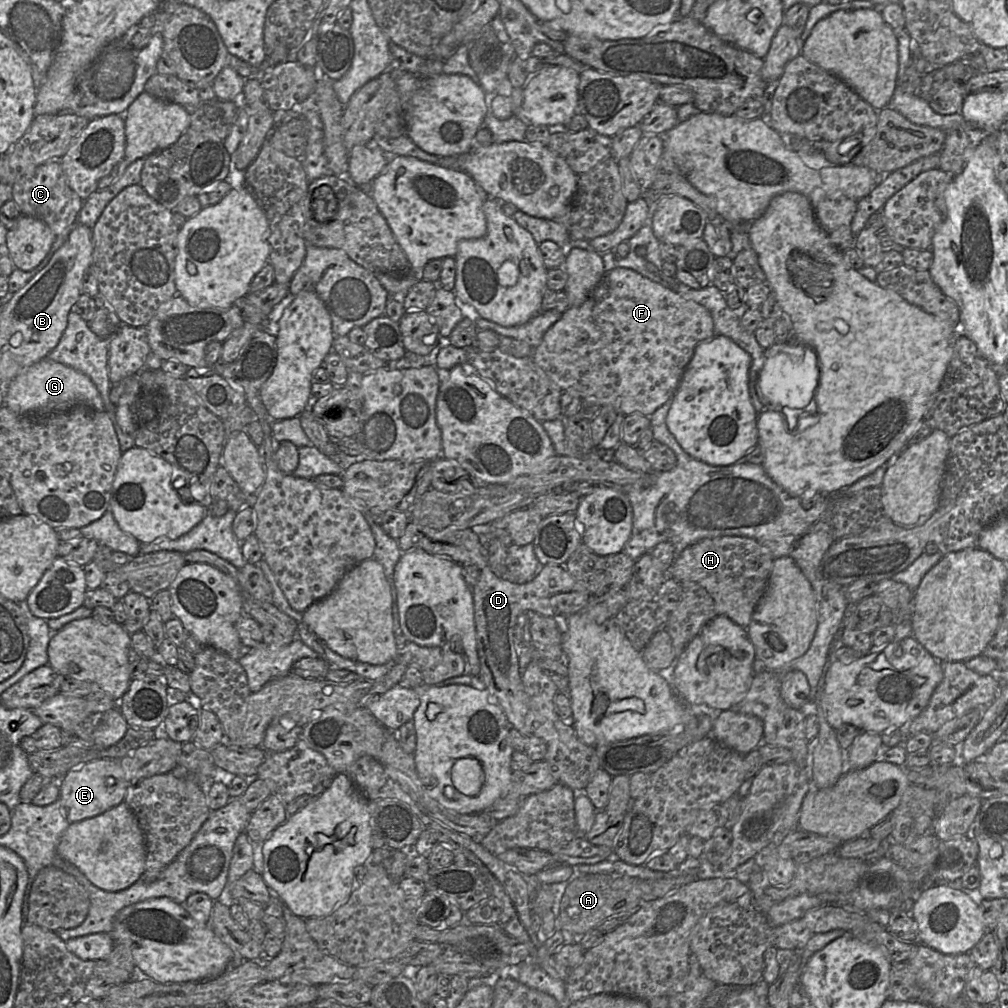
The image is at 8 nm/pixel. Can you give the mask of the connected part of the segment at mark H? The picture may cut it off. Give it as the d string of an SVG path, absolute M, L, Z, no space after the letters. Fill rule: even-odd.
M706 538L685 548L674 560L667 576L679 583L690 581L699 584L713 598L718 616L726 616L738 626L747 629L767 588L774 560L770 550L752 538Z

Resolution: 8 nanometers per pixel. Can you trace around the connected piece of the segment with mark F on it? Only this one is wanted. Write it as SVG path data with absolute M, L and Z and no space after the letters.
M615 268L604 274L601 281L581 305L568 308L562 317L547 330L541 344L534 348L531 358L562 392L576 390L581 399L595 401L600 406L611 406L624 416L642 414L650 417L658 407L672 398L681 375L692 357L695 346L700 341L710 339L714 335L711 314L704 306L692 300L684 299L675 291L642 276L632 269Z

